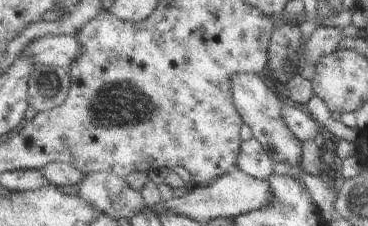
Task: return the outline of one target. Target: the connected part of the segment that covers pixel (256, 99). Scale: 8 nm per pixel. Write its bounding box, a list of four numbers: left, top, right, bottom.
[233,74,303,167]

